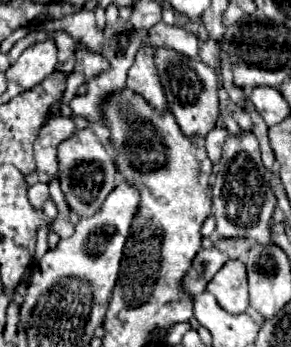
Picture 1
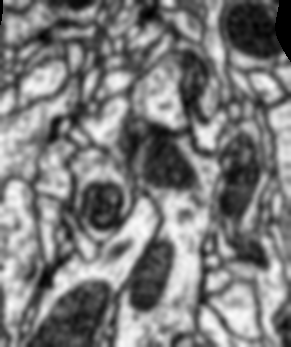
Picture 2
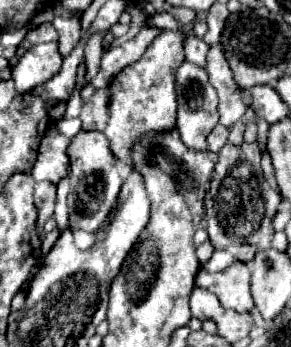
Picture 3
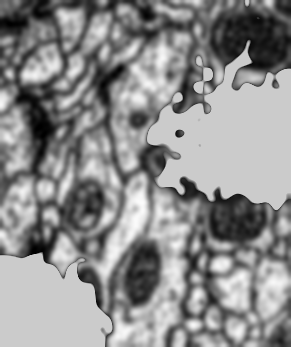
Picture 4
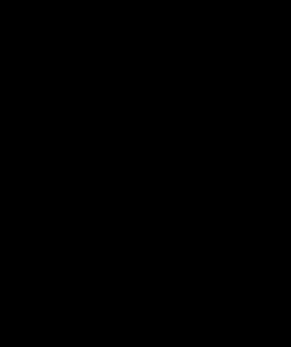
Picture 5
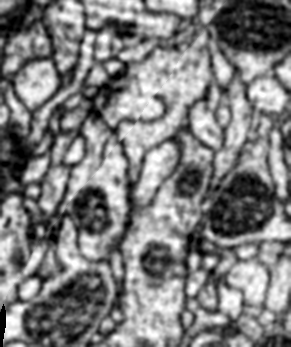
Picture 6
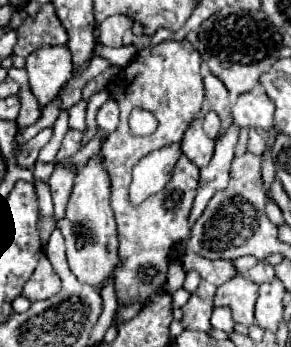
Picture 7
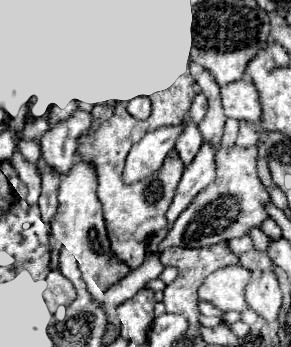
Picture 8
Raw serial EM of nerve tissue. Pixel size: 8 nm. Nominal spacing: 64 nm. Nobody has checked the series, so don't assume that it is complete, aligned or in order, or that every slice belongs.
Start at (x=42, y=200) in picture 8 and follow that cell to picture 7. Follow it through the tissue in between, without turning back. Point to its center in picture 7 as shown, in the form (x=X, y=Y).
(x=61, y=183)

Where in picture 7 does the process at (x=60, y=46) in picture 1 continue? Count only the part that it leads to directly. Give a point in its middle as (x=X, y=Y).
(x=74, y=0)

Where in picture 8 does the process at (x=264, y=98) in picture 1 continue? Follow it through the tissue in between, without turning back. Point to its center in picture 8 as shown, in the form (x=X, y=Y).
(x=241, y=101)

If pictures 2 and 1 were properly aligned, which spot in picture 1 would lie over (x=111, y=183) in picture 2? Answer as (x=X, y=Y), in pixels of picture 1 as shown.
(x=98, y=164)

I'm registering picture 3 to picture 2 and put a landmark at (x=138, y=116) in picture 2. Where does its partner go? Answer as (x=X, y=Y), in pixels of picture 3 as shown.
(x=127, y=101)

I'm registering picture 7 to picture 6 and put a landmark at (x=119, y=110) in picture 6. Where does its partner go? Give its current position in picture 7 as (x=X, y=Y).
(x=129, y=97)

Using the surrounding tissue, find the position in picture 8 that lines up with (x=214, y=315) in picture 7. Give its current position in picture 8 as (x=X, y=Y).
(x=198, y=299)

